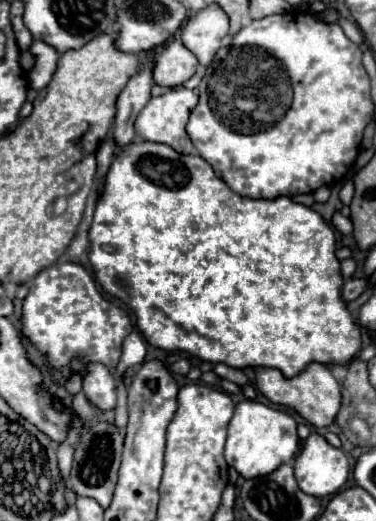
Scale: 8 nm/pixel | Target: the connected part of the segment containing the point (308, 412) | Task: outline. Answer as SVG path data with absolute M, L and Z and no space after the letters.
M309 364L301 374L295 378L283 378L283 374L275 368L257 368L257 388L259 392L269 398L273 404L287 406L295 410L299 416L303 416L311 426L315 428L325 428L335 422L341 404L343 404L343 394L341 394L341 384L333 378L327 366L323 364Z

